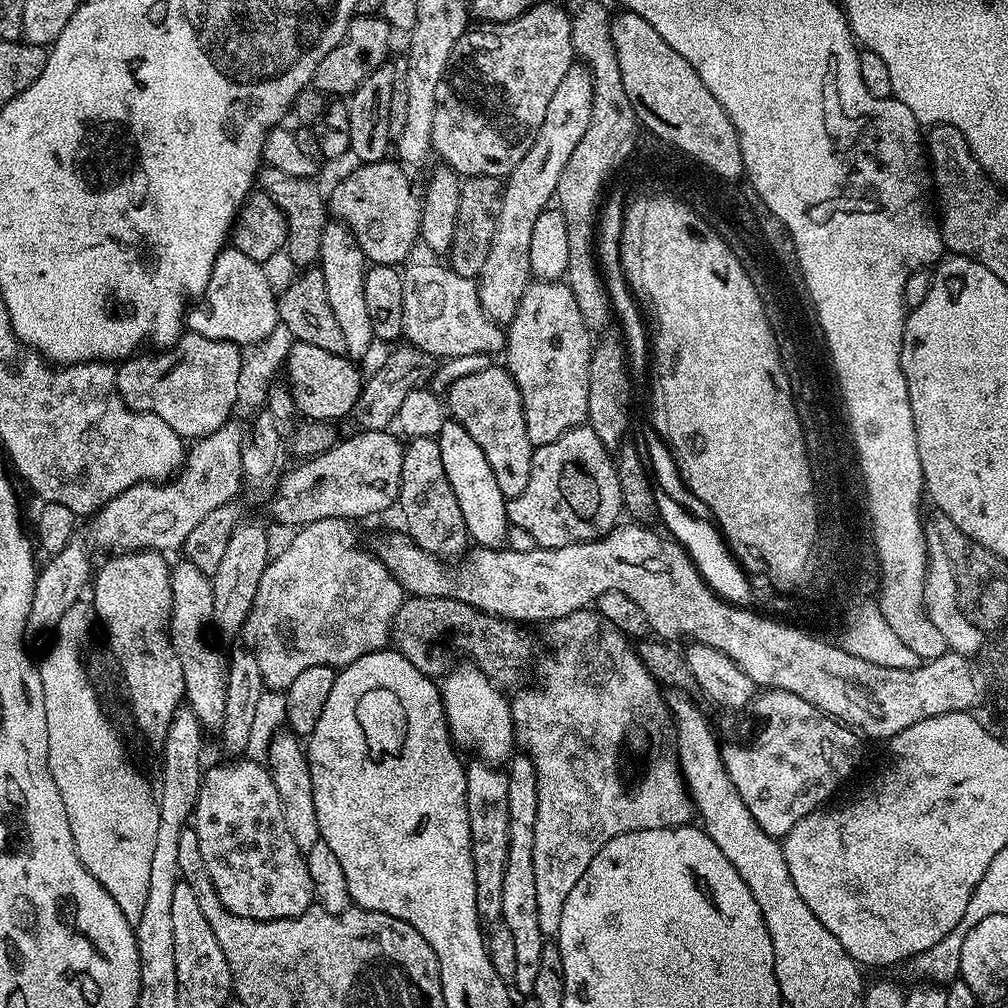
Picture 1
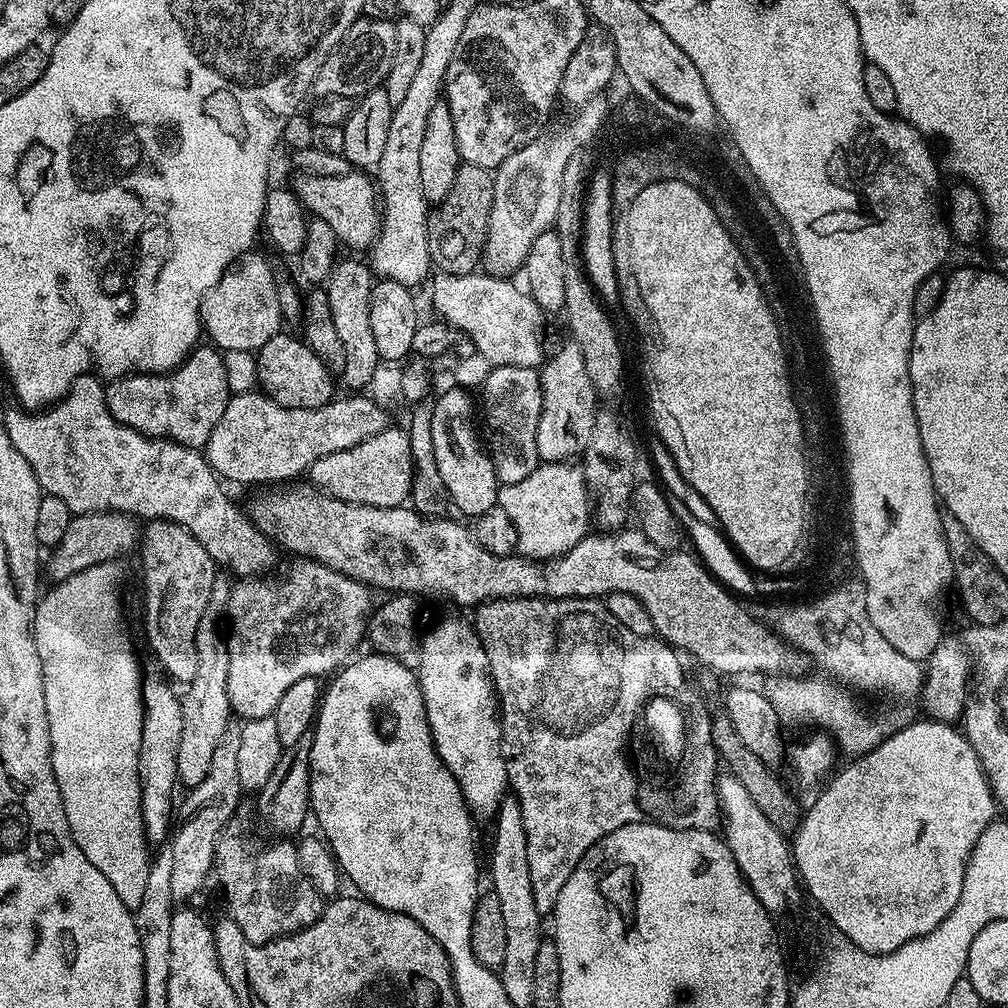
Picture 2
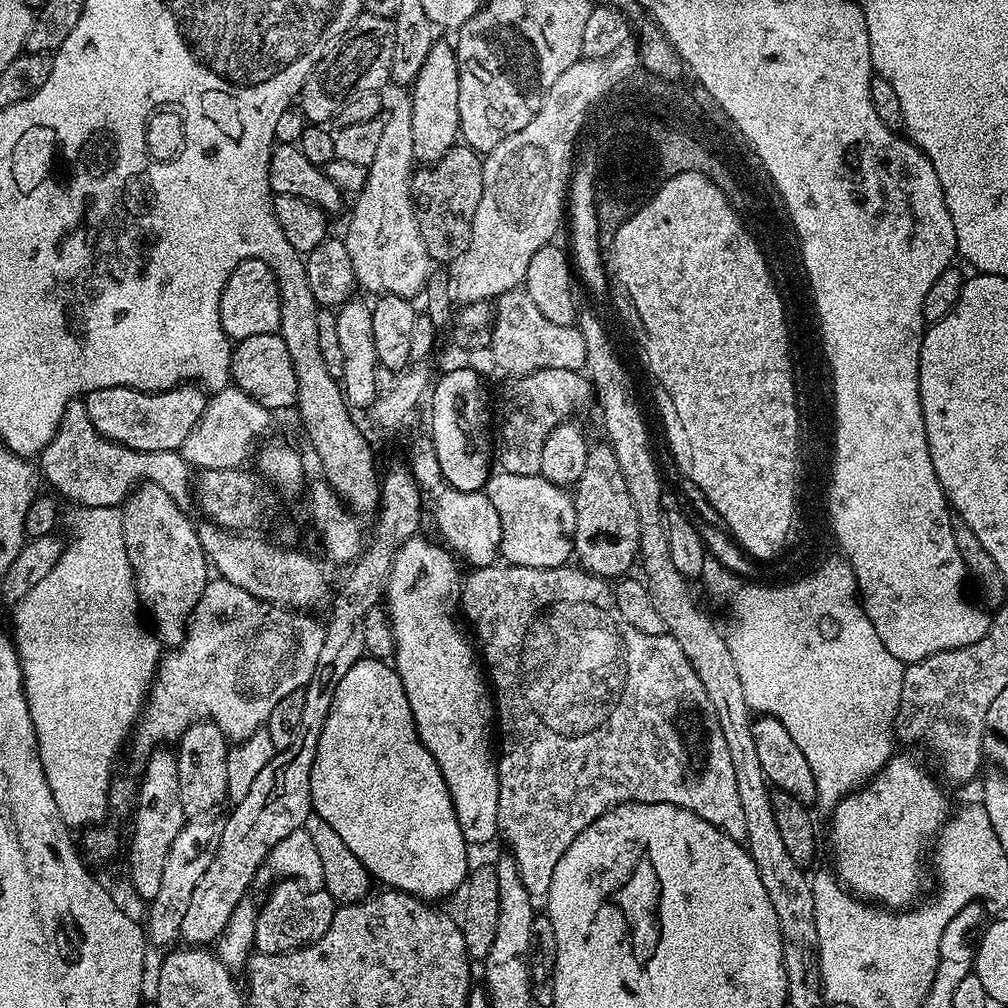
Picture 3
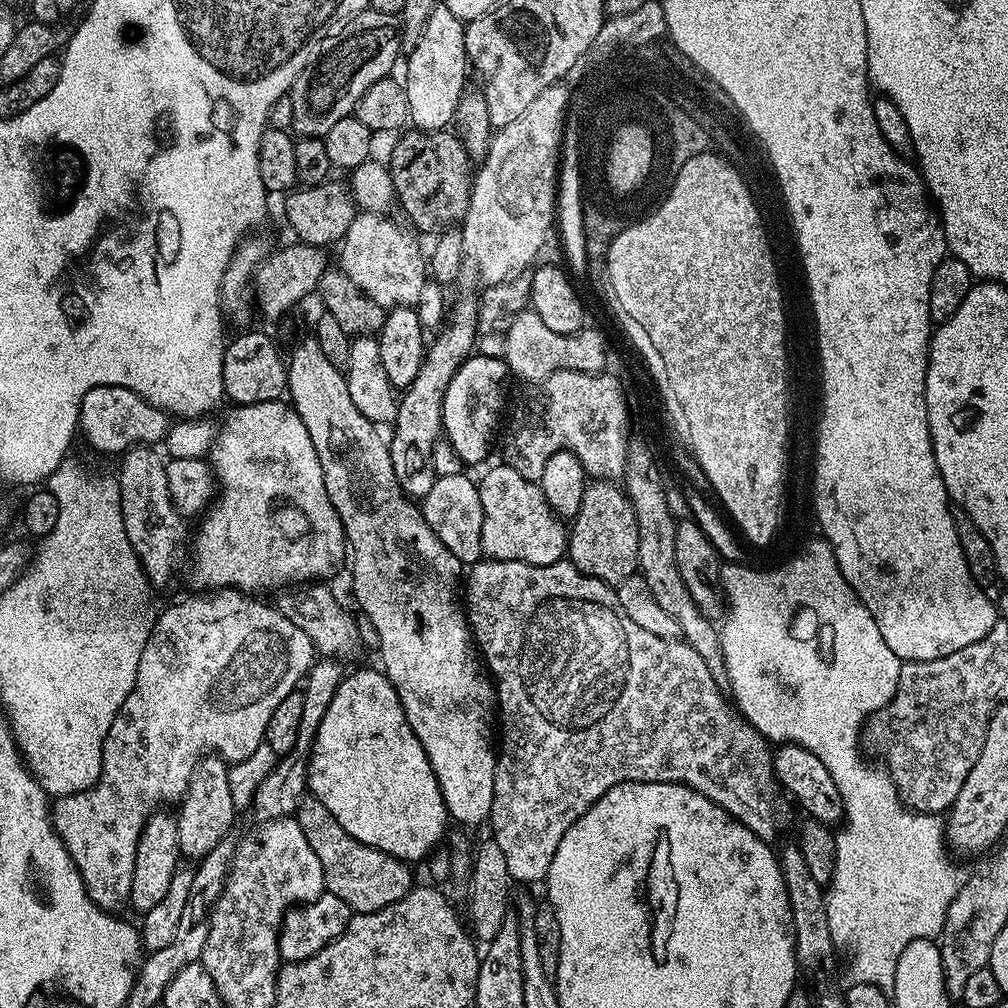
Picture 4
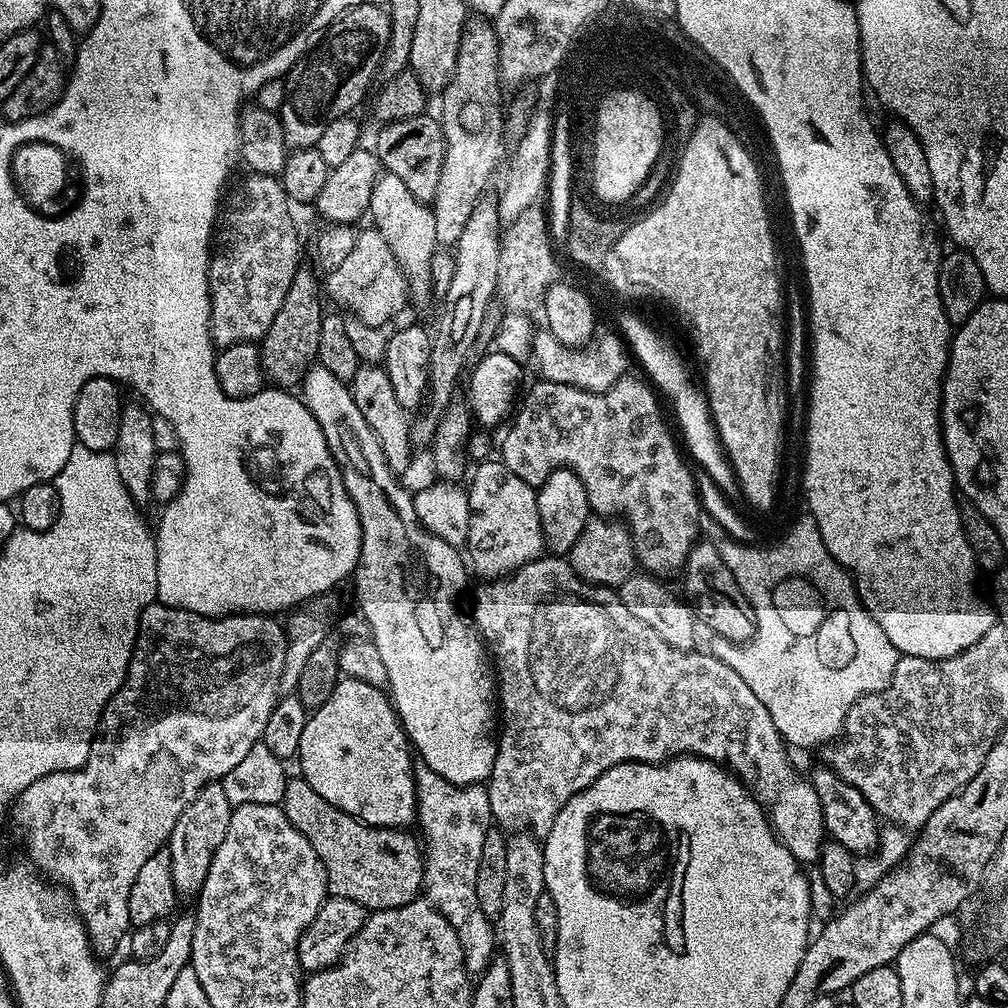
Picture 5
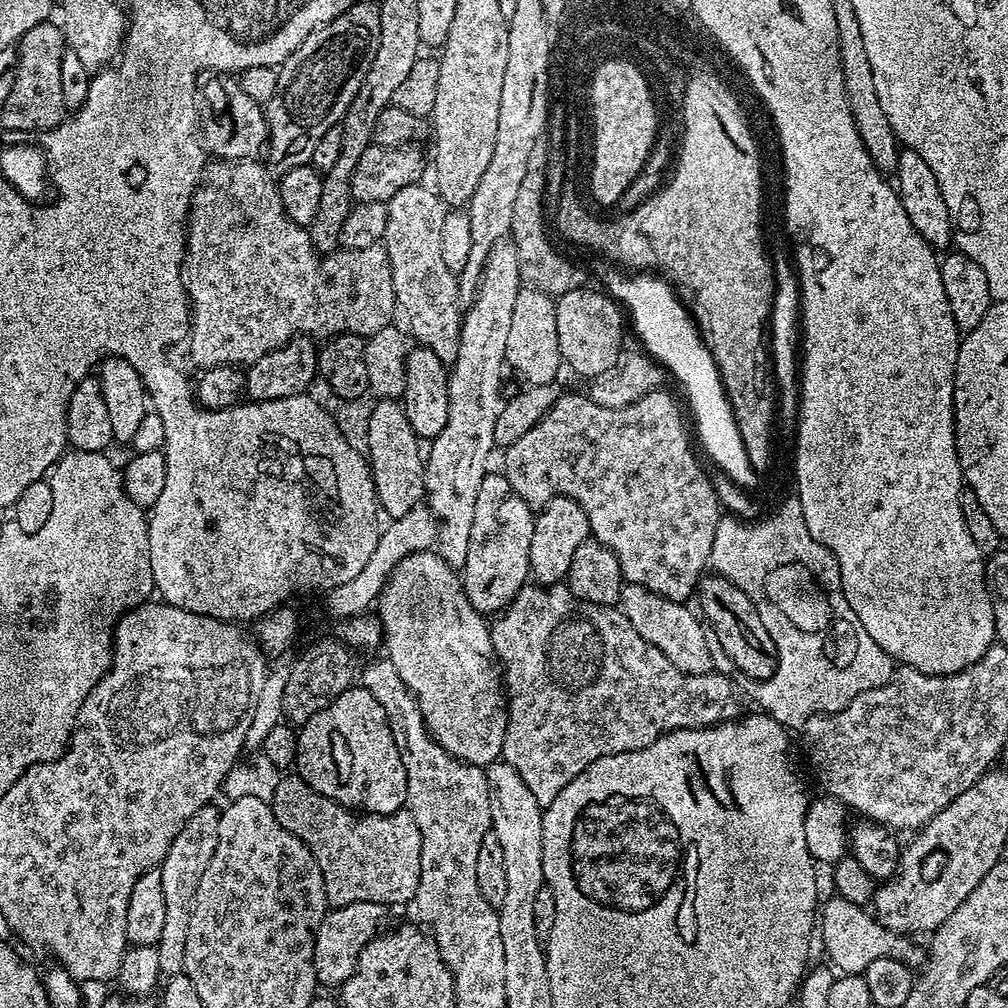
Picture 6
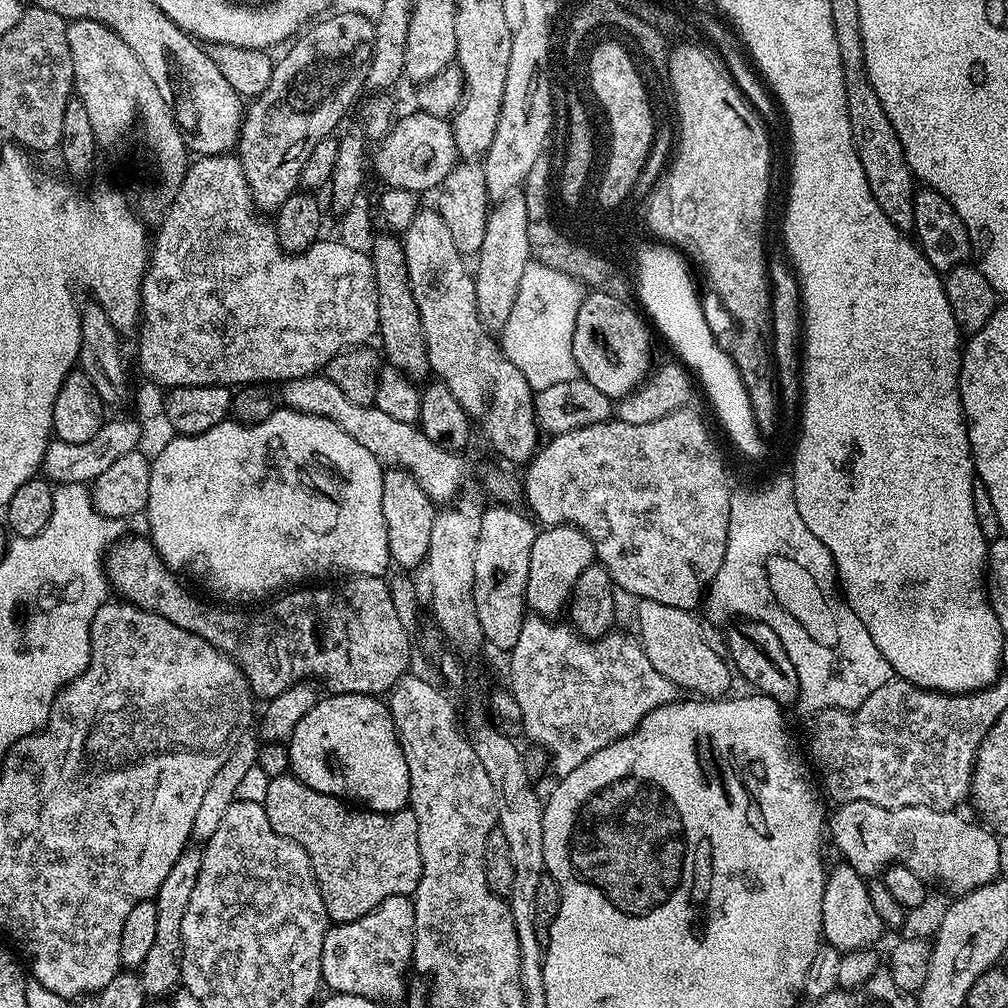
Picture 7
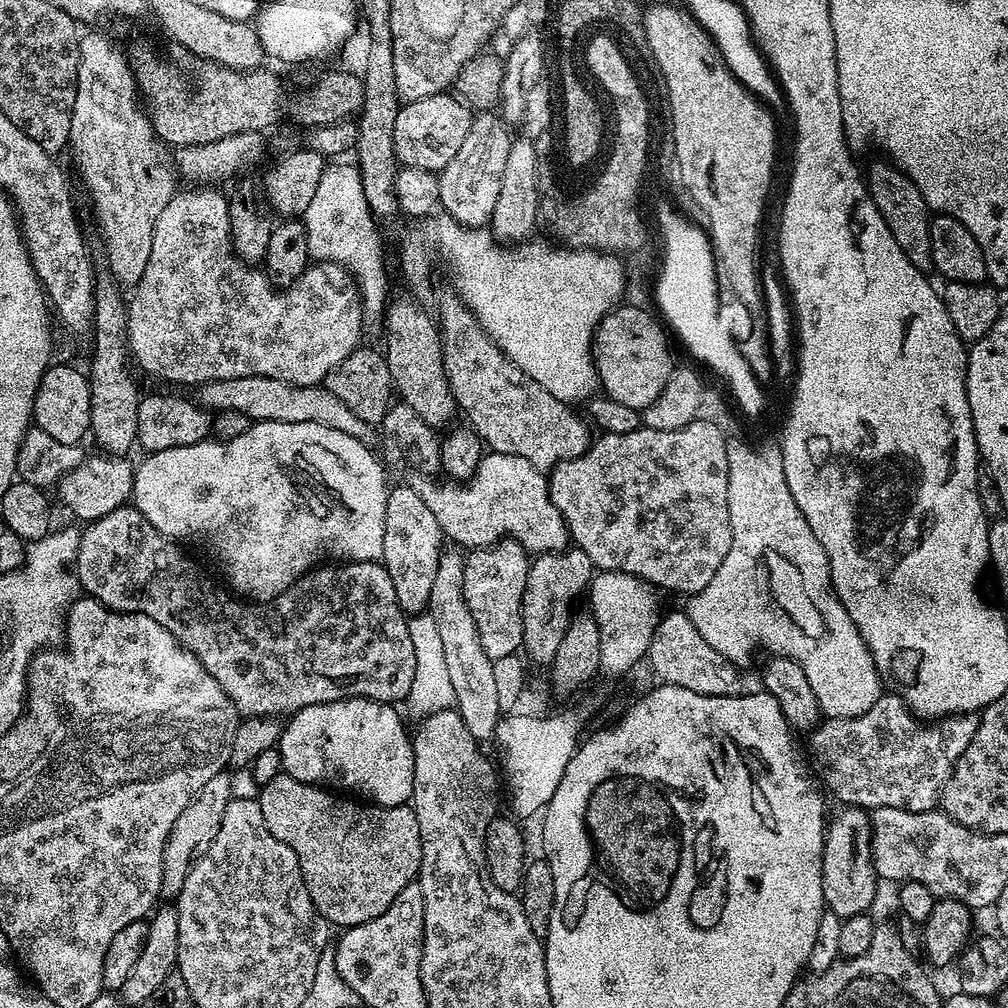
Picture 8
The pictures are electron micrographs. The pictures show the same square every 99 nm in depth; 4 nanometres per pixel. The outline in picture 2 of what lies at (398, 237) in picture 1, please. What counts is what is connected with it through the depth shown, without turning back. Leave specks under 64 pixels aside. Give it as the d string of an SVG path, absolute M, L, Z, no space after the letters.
M349 170L337 177L318 177L314 173L296 174L290 181L290 187L296 193L300 203L315 219L326 222L334 230L337 241L348 248L371 249L380 234L382 219L382 201L378 195L378 184L371 175L360 170Z

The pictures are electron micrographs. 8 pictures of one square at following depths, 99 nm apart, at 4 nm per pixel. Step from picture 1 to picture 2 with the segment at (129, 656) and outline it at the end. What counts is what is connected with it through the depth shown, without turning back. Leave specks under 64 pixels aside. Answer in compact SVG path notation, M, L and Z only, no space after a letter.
M152 676L149 680L147 677L143 681L144 721L142 722L142 746L138 750L138 778L140 779L140 805L142 806L144 837L152 846L163 845L174 828L172 791L178 788L176 779L178 738L182 734L181 697L178 692L176 694L177 689L167 679L164 680Z

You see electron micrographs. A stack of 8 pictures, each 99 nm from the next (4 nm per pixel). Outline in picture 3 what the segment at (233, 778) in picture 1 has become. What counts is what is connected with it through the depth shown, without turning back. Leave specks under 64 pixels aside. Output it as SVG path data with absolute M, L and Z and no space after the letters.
M280 878L275 883L272 893L265 898L264 905L259 905L256 914L255 951L266 954L289 952L322 938L322 934L330 930L330 922L334 922L338 901L326 890L306 890L305 885L299 880Z

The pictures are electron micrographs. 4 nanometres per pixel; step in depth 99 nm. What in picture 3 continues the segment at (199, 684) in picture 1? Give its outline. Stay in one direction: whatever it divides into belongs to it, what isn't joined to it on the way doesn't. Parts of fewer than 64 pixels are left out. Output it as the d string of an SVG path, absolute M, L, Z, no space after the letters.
M147 482L133 487L122 505L122 534L126 538L126 554L130 558L132 572L136 576L136 592L150 617L151 627L164 646L175 646L184 641L184 629L187 628L188 621L196 610L196 603L200 601L210 579L208 557L204 555L198 542L196 524L188 514L185 509L177 506L174 498L166 494L166 490L162 490L162 486Z

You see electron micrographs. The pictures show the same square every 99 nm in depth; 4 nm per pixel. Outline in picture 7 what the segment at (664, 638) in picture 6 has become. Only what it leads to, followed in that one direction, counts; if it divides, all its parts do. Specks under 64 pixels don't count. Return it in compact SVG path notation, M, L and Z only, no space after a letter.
M639 601L635 605L636 620L640 623L638 639L644 647L646 658L650 658L650 666L658 670L677 689L695 694L700 698L720 698L734 680L734 672L729 661L723 655L720 656L708 645L700 624L695 620L695 615L686 610L678 610L674 606L662 606L662 602Z

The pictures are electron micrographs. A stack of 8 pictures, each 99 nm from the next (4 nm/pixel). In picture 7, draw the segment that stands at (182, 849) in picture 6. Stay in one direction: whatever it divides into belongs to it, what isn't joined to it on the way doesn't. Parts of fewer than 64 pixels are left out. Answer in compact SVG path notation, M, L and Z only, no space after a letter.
M199 847L185 848L155 894L154 903L158 910L158 923L154 933L154 942L150 945L150 954L146 954L146 962L142 962L142 966L138 969L140 985L145 997L164 995L167 997L181 983L182 917L186 914L186 905L190 903L190 893L194 891L194 882L198 882L198 870L202 870L203 857L204 853Z

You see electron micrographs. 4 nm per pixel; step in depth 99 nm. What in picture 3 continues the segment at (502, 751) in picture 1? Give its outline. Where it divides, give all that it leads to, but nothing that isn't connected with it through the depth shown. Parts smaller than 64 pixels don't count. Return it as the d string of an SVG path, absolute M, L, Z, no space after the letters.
M420 534L410 536L400 545L394 554L388 574L386 611L388 621L392 624L392 637L396 643L394 667L406 690L406 702L410 702L419 738L442 770L447 789L450 790L451 801L454 802L462 836L470 846L476 846L476 844L486 844L499 835L494 696L490 691L489 681L482 671L481 661L474 651L473 641L469 637L468 641L460 629L458 609L462 572L456 569L457 561L449 551L439 543L436 545L423 540L422 536Z

